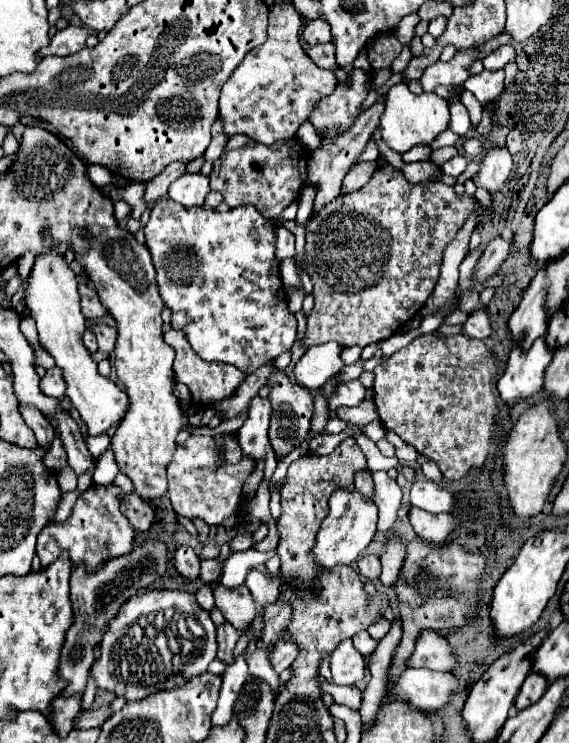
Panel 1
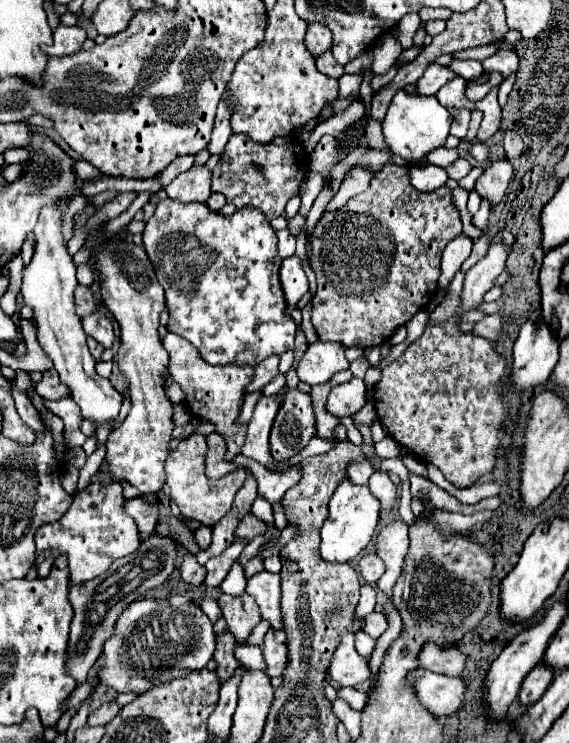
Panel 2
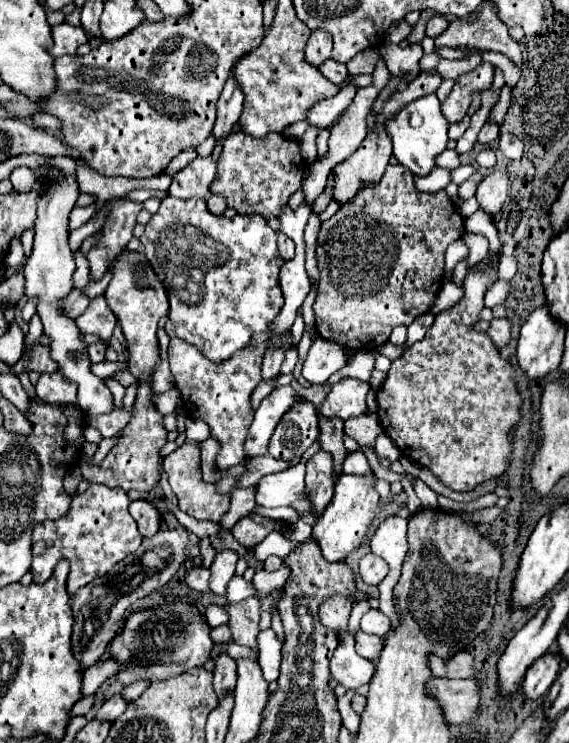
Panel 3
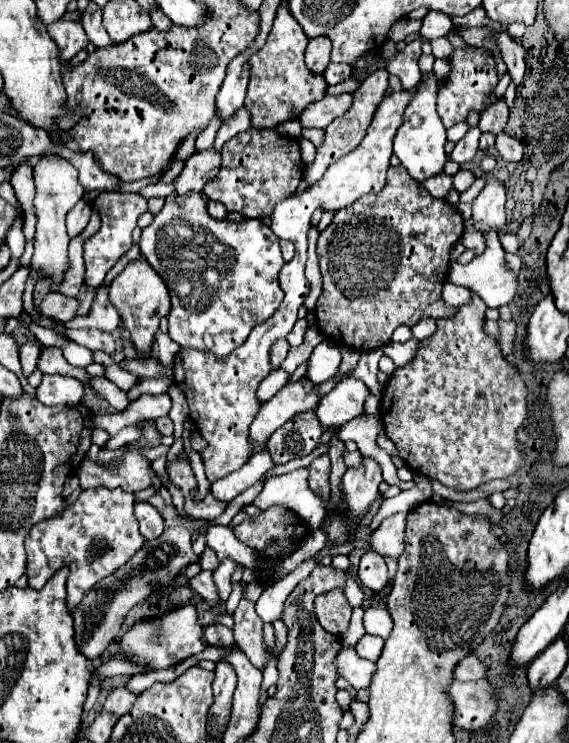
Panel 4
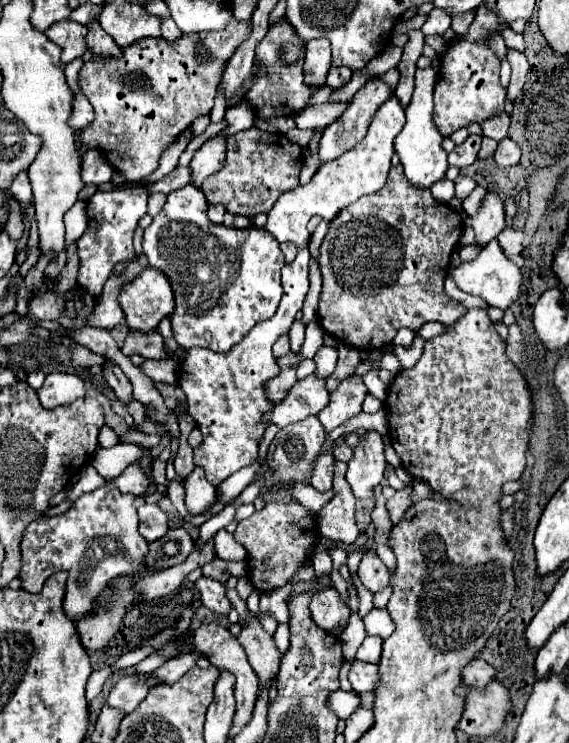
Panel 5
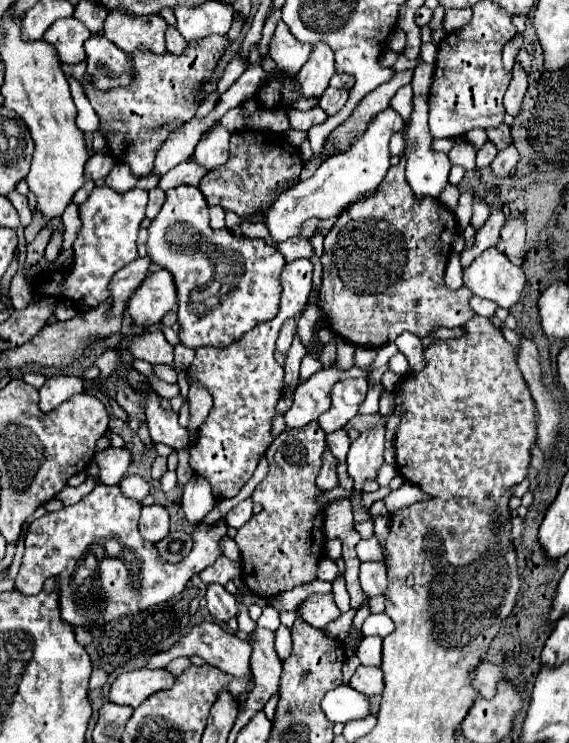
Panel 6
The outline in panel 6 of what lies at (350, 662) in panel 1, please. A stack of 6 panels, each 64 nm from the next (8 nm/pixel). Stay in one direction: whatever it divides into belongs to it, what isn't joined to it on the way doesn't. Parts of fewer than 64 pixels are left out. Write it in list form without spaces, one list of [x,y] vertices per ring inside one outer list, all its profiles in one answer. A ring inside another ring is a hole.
[[[360,666],[350,682],[352,682],[352,688],[356,688],[358,692],[364,692],[366,696],[376,696],[376,694],[382,694],[384,690],[384,676],[380,668]]]

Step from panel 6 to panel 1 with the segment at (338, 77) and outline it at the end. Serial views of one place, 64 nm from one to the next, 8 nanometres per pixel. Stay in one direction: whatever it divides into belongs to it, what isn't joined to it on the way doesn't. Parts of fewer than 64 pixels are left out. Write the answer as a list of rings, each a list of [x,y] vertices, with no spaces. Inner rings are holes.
[[[302,40],[302,44],[304,44],[304,50],[308,52],[308,56],[316,62],[318,68],[326,68],[326,70],[332,70],[332,72],[338,68],[338,64],[336,64],[336,60],[334,60],[334,56],[332,56],[332,52],[334,52],[332,42],[308,46],[308,44]]]

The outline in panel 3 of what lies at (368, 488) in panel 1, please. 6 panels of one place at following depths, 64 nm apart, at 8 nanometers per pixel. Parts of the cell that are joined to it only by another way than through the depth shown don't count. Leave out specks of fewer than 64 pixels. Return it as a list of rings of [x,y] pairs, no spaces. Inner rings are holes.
[[[356,450],[356,452],[348,454],[346,460],[344,460],[344,472],[346,474],[364,474],[364,472],[370,472],[370,464],[368,464],[364,452]]]

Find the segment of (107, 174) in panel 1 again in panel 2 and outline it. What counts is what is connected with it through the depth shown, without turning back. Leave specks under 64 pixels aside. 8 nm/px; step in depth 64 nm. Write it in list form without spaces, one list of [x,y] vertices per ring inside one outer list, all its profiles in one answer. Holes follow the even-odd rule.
[[[75,160],[74,168],[77,177],[81,180],[93,180],[102,175],[97,168],[94,168],[94,166],[84,160]]]

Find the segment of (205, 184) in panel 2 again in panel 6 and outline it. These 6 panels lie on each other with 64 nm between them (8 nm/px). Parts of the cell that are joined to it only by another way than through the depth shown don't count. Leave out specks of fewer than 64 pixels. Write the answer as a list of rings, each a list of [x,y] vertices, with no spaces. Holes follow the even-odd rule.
[[[214,126],[196,146],[194,158],[200,160],[208,170],[218,168],[228,160],[228,142],[230,142],[230,132],[224,126]]]

